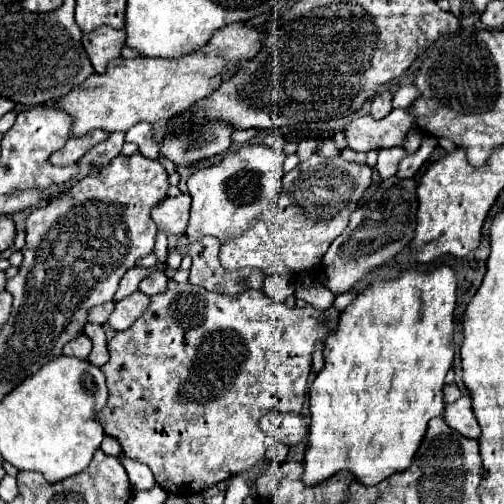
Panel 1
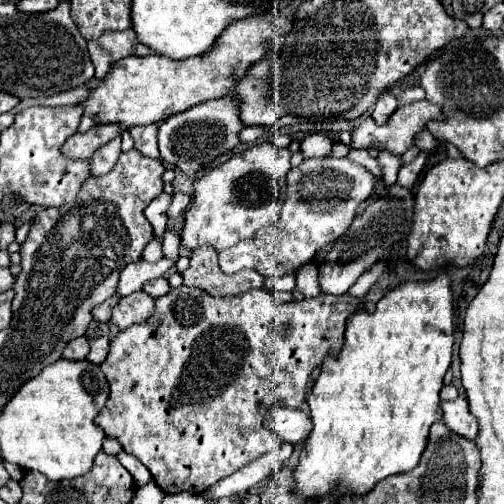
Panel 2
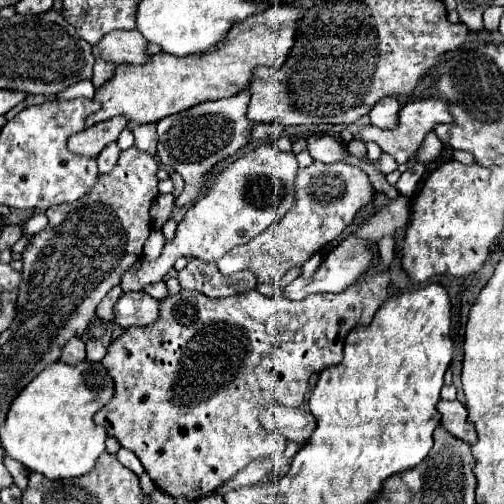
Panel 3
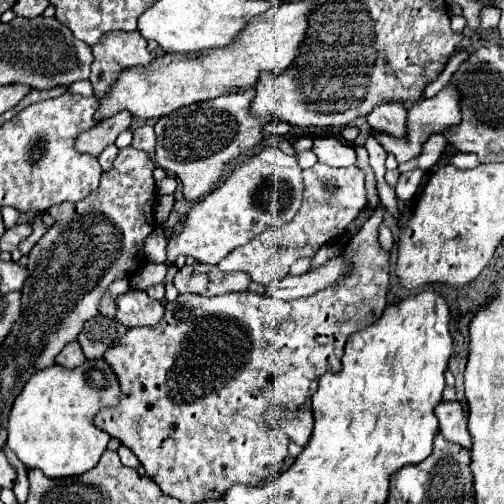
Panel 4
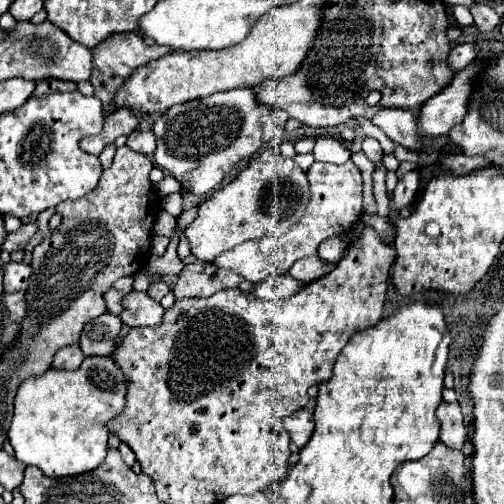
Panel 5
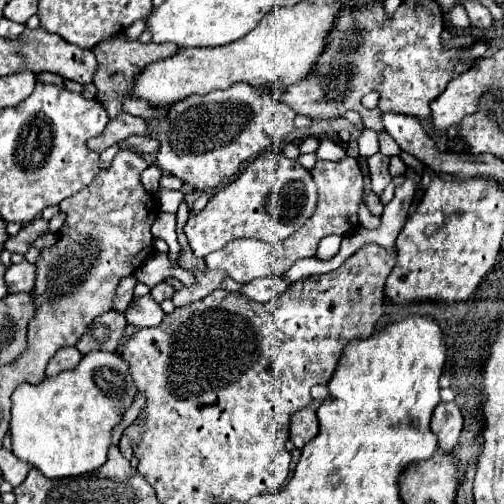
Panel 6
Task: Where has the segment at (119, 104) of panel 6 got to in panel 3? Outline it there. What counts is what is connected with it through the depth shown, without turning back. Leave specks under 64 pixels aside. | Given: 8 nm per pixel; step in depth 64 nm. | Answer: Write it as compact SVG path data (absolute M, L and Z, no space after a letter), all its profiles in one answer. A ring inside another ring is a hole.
M114 30L106 34L98 44L92 46L92 54L96 58L92 84L102 86L116 70L118 64L142 64L148 60L146 56L148 42L136 30Z

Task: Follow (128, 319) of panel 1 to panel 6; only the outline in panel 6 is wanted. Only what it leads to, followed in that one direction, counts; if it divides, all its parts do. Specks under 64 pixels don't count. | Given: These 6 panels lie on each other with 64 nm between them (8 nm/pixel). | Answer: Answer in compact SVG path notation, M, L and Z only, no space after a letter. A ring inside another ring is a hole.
M150 294L134 298L128 306L128 310L124 312L126 322L134 324L138 328L148 328L148 326L158 326L164 318L164 310L160 308L158 302L152 300Z

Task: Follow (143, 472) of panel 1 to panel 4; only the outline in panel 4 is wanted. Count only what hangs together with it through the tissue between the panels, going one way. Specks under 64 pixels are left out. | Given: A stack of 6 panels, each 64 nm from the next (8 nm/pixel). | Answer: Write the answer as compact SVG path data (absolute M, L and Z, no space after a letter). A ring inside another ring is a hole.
M120 446L120 448L118 448L118 456L120 456L120 460L122 460L122 464L124 464L124 466L140 468L138 458L136 458L136 456L134 456L134 452L132 452L132 450L128 450L126 446Z

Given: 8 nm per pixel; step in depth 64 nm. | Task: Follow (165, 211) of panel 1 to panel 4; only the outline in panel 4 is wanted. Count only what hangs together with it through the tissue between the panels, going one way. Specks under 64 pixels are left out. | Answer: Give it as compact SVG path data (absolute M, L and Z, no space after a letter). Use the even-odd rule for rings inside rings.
M254 88L220 96L210 102L190 104L188 108L180 108L180 112L162 116L156 122L156 164L182 180L186 200L200 200L208 194L222 176L226 164L248 154L262 140L262 126L270 120L256 118L248 112L252 98Z

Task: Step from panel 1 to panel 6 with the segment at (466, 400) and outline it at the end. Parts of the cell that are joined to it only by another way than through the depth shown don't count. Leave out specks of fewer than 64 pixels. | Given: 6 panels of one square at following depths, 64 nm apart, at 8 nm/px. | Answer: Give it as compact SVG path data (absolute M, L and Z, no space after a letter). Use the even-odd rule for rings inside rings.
M440 402L432 416L432 428L438 436L438 448L452 452L458 446L462 434L462 414L456 402Z

